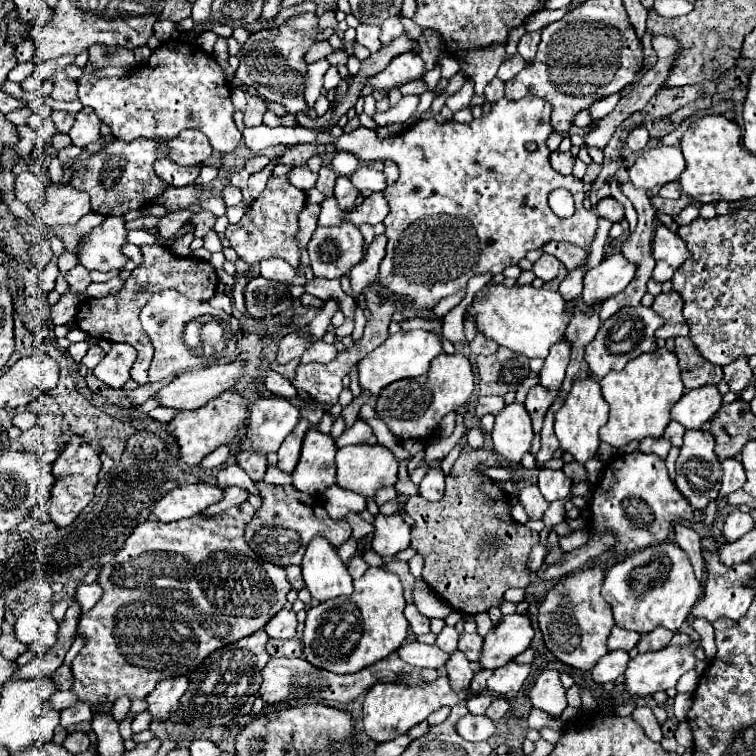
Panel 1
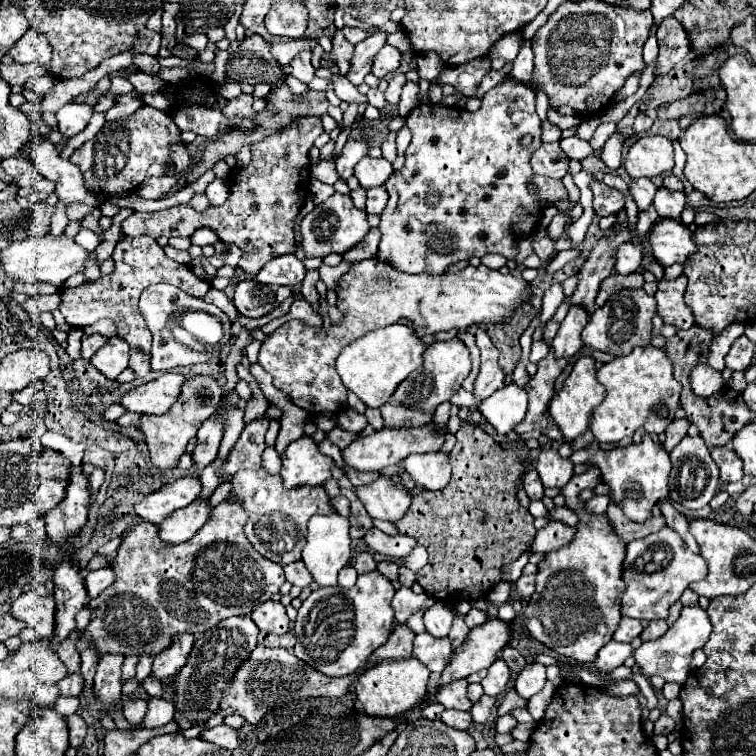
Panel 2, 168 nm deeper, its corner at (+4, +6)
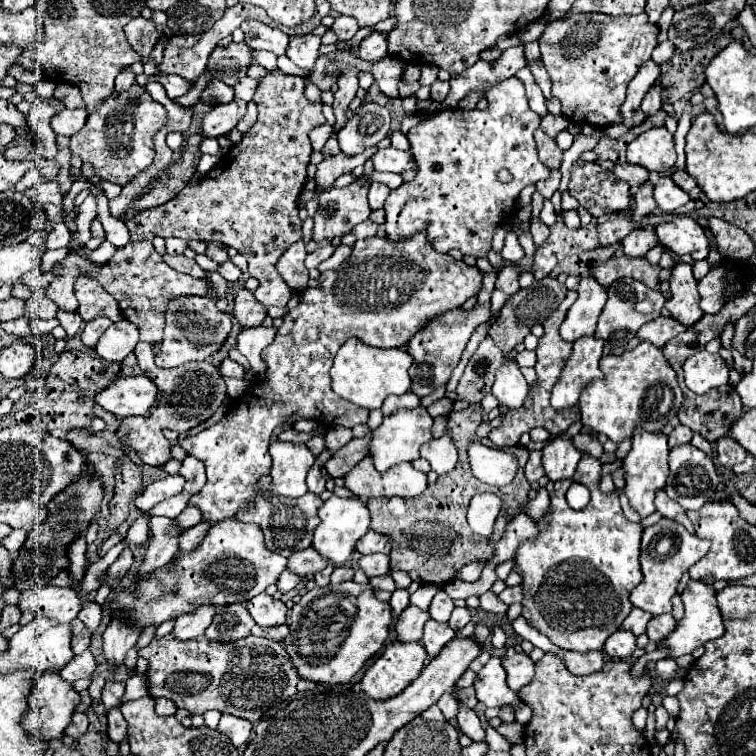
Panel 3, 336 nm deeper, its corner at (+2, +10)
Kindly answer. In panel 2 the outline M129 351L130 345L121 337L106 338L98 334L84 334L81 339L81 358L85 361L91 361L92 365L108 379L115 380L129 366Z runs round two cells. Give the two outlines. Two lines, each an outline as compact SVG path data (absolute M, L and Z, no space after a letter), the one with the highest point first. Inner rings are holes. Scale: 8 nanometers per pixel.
M84 334L81 339L81 358L85 359L85 361L90 361L90 359L94 356L94 353L99 351L100 347L104 346L106 341L107 338L103 335Z
M117 336L109 337L90 361L102 375L115 380L129 366L129 351L130 345L124 339Z

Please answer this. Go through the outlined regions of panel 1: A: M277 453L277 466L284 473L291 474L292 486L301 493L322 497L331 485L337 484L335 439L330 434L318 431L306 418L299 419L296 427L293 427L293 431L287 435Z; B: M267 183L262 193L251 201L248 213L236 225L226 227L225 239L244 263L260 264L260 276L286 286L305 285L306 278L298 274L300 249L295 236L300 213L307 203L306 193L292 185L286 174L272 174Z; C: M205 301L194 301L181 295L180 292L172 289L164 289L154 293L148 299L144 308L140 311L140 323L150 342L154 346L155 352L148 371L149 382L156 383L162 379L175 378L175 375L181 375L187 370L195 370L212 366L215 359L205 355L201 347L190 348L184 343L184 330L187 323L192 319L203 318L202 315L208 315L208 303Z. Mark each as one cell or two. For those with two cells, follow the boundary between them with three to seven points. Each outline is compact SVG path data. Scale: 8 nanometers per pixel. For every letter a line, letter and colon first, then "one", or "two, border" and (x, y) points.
A: two, border (312, 427), (304, 434), (299, 457), (291, 473)
B: two, border (259, 263), (265, 258), (279, 257), (297, 268)
C: one

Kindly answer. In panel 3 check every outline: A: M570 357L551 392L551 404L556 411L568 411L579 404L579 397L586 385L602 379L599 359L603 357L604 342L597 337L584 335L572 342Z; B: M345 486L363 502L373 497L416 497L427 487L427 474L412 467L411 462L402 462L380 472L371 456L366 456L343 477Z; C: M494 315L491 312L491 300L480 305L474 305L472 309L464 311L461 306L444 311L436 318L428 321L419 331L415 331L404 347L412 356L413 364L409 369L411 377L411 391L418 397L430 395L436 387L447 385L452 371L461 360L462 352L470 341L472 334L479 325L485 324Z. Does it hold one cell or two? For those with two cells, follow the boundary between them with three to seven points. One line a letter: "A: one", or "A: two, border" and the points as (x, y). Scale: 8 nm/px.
A: one
B: one
C: one

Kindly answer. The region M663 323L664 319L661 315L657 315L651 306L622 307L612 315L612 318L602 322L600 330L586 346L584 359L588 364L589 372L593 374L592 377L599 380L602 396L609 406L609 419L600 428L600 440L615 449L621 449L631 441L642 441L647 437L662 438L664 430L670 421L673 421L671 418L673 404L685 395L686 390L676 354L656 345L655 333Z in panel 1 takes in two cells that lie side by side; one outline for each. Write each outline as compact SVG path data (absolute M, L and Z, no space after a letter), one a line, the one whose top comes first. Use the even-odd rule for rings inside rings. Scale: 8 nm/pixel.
M638 305L637 307L622 307L620 311L612 315L612 318L602 322L600 330L596 332L594 339L586 346L584 359L588 364L592 377L602 380L610 371L619 371L626 366L628 361L635 359L642 353L654 351L656 345L656 331L662 326L664 319L657 315L652 307Z
M664 347L642 353L628 361L619 371L610 371L599 380L602 396L609 406L609 419L600 428L600 440L615 449L621 449L631 441L642 441L644 438L664 436L664 430L673 421L671 410L682 396L685 388L676 354Z

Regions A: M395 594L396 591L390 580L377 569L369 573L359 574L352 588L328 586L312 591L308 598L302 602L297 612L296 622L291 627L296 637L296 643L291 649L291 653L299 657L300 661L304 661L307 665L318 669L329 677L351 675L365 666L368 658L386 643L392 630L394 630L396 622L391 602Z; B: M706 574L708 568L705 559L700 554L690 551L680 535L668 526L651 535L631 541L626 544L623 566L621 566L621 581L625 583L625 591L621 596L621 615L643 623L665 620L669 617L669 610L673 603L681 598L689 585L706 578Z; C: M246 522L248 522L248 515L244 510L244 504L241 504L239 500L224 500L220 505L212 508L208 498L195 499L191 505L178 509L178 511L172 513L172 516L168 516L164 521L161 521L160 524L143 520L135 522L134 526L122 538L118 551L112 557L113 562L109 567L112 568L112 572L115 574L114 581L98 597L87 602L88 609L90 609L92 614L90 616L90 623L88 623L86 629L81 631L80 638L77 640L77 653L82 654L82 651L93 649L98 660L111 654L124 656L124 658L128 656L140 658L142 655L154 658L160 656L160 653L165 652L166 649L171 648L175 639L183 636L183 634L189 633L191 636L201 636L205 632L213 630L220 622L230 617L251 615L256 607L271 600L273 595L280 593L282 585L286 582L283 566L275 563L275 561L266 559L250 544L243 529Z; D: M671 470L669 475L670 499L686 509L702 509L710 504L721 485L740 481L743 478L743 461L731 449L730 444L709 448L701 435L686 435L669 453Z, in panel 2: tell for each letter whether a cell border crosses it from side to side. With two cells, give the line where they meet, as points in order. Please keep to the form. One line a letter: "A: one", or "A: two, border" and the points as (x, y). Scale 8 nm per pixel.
A: one
B: one
C: two, border (212, 508), (204, 524), (188, 540), (182, 542), (165, 542), (158, 535), (159, 524)
D: two, border (711, 448), (710, 456), (718, 469), (720, 485)

